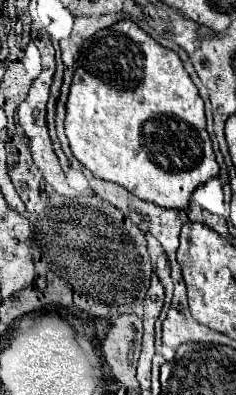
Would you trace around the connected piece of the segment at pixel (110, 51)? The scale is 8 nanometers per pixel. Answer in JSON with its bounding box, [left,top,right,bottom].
[65,21,219,209]

